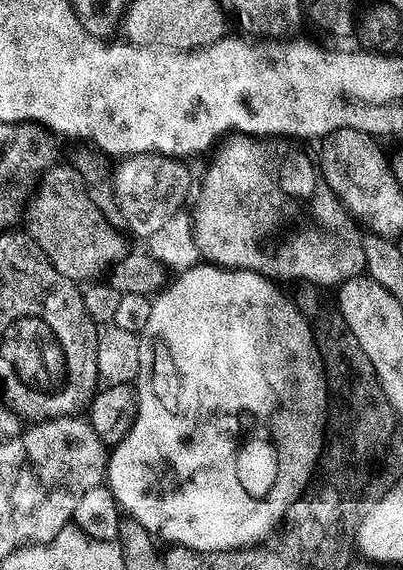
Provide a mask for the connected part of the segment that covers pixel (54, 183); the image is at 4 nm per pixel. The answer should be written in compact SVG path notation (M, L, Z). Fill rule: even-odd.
M58 162L53 165L32 197L27 220L28 216L29 228L33 231L31 240L36 251L46 256L51 266L55 266L55 270L59 270L59 274L68 280L96 281L96 276L106 271L105 276L126 256L127 243L121 237L122 233L111 227L99 210L95 210L91 198L87 198L87 186L72 163Z

